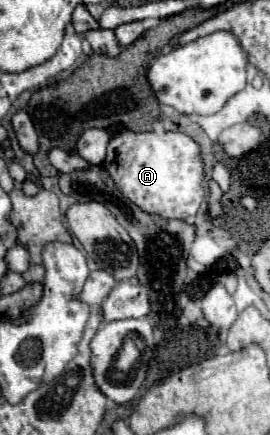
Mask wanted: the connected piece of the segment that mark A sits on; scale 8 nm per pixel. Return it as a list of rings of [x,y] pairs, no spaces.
[[[118,133],[112,143],[120,143],[112,161],[104,161],[106,171],[116,181],[118,189],[136,203],[142,211],[156,213],[164,219],[186,219],[196,215],[206,193],[202,189],[204,169],[200,163],[198,145],[184,133]]]

